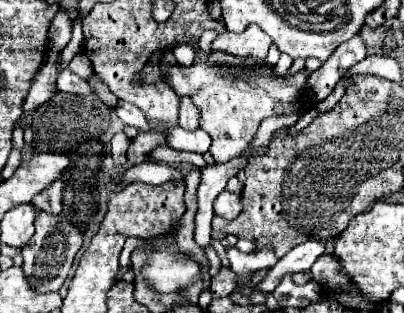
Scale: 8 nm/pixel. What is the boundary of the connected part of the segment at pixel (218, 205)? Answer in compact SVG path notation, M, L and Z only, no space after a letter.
M224 190L214 200L214 214L216 216L222 216L226 220L234 220L234 216L240 216L240 212L242 212L240 194Z

